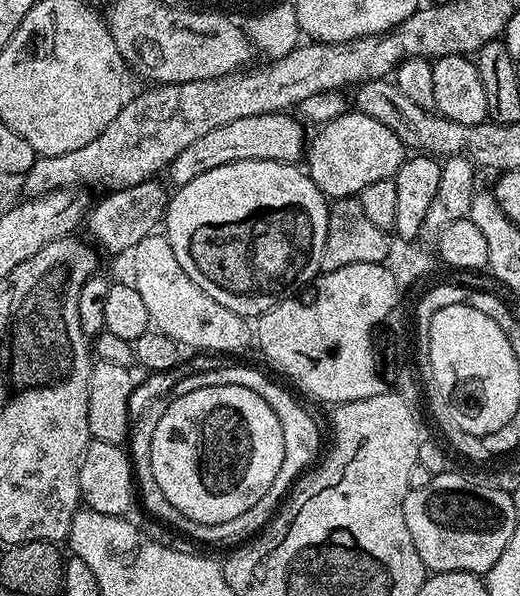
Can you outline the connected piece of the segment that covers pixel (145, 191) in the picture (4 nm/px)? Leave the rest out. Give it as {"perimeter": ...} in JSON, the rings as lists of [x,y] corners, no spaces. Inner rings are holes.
{"perimeter":[[[148,180],[141,184],[127,186],[124,190],[112,190],[104,193],[99,203],[90,207],[85,219],[85,230],[91,233],[90,241],[100,251],[108,250],[111,254],[123,254],[135,249],[145,236],[156,233],[155,226],[164,221],[167,204],[169,201],[169,190],[159,183],[159,180]]]}

